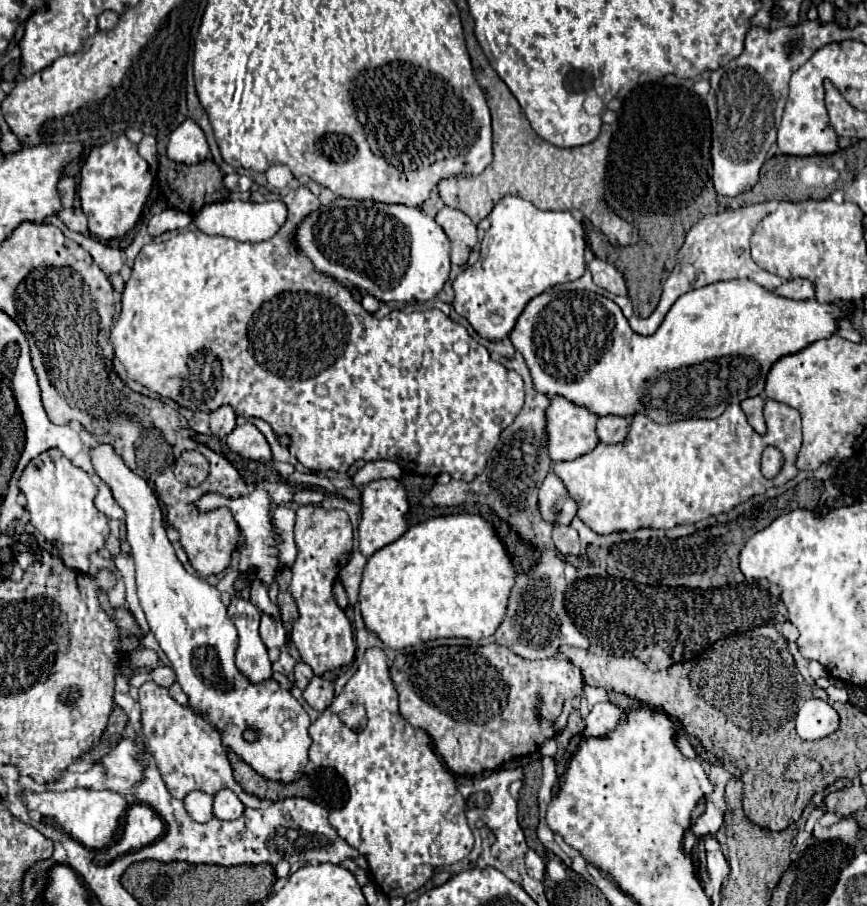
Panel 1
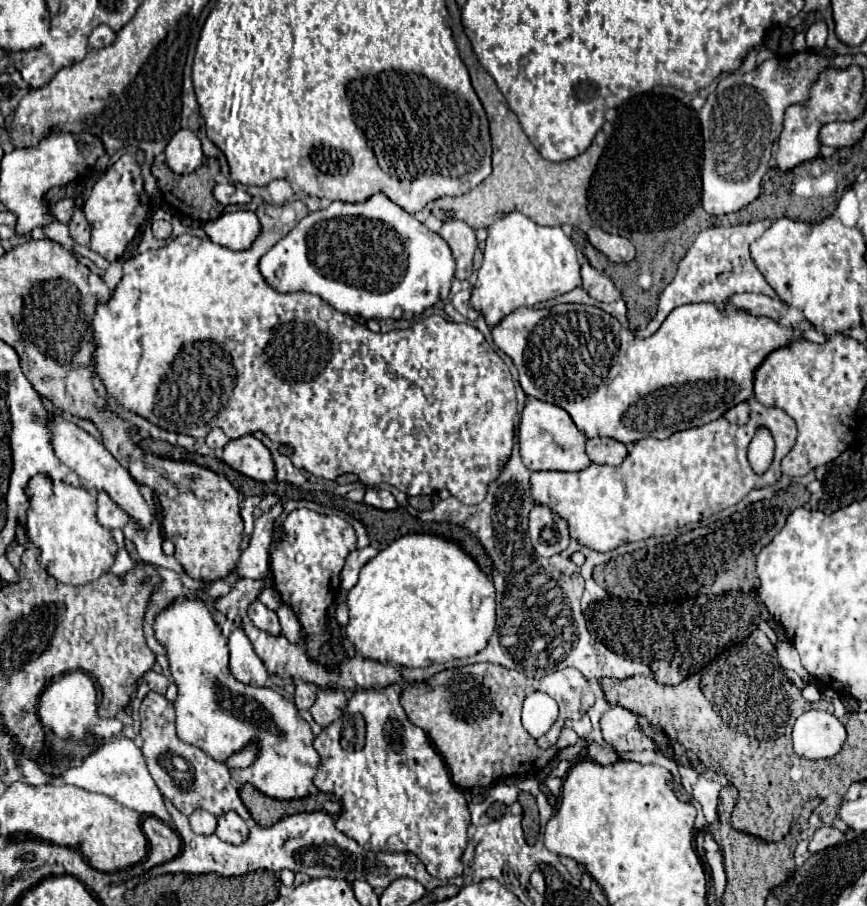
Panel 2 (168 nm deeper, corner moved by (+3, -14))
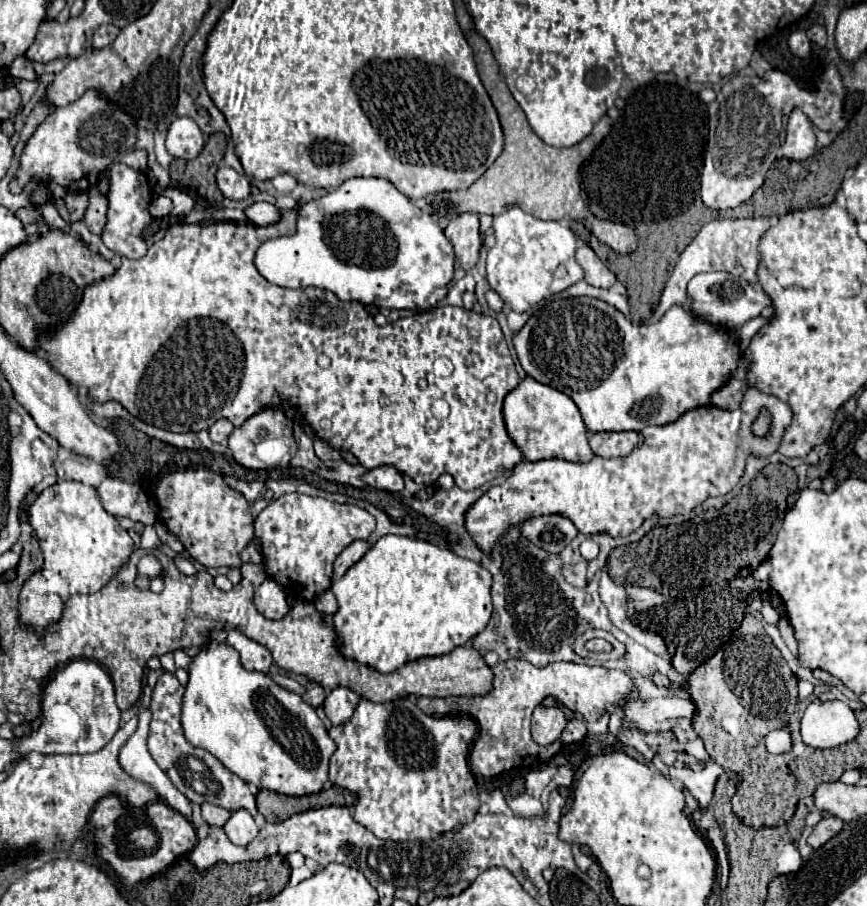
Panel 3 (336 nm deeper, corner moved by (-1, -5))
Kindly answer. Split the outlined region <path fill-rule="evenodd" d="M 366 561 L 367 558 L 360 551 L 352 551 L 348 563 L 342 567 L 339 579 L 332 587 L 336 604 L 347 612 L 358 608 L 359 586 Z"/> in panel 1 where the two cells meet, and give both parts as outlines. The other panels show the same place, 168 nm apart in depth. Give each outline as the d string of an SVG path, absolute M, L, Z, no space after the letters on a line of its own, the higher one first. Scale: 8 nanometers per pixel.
M352 551L348 557L348 563L340 570L339 579L343 582L346 594L348 594L350 612L358 608L359 586L366 561L367 558L360 551Z
M337 579L332 589L336 604L338 604L338 606L340 606L343 610L347 612L350 611L350 602L348 602L348 594L346 594L343 582L340 579Z

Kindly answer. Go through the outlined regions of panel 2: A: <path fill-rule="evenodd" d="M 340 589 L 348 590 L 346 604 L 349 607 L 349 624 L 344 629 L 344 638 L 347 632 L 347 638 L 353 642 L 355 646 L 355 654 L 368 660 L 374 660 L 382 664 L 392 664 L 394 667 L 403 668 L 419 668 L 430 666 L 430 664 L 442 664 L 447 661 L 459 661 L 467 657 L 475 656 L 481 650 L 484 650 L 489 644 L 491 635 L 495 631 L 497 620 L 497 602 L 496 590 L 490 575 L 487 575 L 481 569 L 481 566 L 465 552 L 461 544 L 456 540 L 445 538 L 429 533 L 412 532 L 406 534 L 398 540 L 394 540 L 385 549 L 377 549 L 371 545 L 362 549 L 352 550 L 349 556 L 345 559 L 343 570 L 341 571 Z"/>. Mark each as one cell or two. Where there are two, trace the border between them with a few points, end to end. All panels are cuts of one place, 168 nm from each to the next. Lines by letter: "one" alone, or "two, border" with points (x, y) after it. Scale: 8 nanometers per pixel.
A: two, border (380, 549), (358, 572), (358, 578), (350, 590)

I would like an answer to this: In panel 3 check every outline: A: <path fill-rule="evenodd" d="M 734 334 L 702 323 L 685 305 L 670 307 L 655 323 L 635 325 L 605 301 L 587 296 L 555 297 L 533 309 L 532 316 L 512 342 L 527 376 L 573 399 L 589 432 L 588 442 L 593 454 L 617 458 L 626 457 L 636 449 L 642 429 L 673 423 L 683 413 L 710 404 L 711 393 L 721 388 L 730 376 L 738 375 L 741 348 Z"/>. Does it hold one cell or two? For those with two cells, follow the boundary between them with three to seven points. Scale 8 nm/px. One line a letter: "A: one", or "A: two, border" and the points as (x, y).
A: two, border (638, 432), (636, 430), (621, 430), (589, 433)

